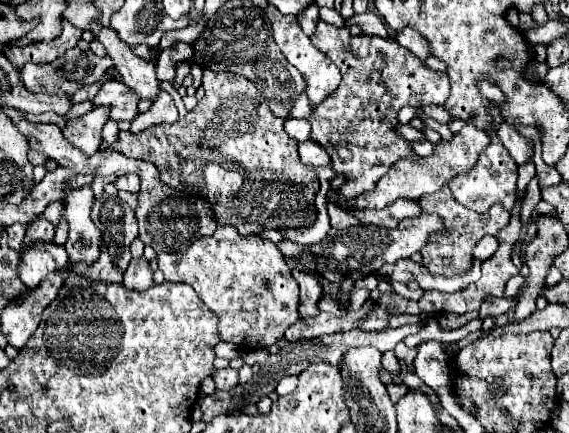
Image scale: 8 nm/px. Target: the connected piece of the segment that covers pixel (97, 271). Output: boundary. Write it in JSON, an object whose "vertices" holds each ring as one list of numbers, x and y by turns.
{"vertices":[[102,244,102,254,94,262,94,266,78,264,76,270,82,272,82,274,86,274,86,276,92,276,96,280,102,280,102,282,122,282,122,272,116,268,112,256,106,250,106,244]]}

